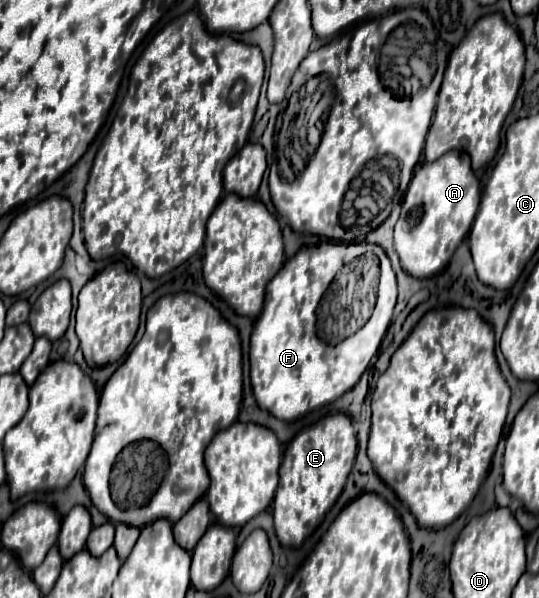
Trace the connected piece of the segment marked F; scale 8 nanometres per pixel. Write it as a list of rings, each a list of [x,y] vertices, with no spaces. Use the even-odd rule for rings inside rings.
[[[320,243],[318,247],[302,247],[290,261],[284,263],[266,287],[264,311],[251,334],[250,380],[256,403],[276,419],[294,421],[306,411],[342,397],[358,383],[372,357],[378,353],[380,341],[390,325],[394,305],[396,275],[390,259],[380,247],[366,243]],[[366,251],[372,251],[382,267],[382,289],[378,289],[376,309],[368,323],[352,335],[352,343],[330,347],[318,339],[316,309],[342,265]]]

